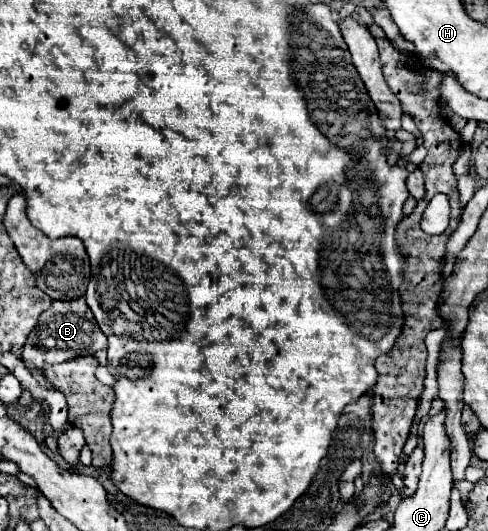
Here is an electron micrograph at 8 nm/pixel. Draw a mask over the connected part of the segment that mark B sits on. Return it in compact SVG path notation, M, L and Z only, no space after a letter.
M78 297L72 301L54 301L52 307L40 315L38 325L28 335L22 359L28 367L40 369L42 365L64 363L66 359L74 359L78 355L96 355L96 351L106 347L108 347L106 335L100 331L84 297Z

